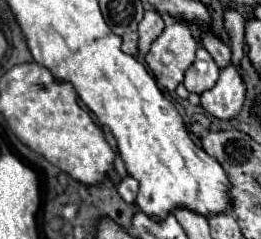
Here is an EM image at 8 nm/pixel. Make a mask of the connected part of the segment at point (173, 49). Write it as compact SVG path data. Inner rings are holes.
M169 21L145 55L145 63L159 85L175 91L177 85L183 83L185 71L195 61L197 47L199 43L193 39L189 27Z

